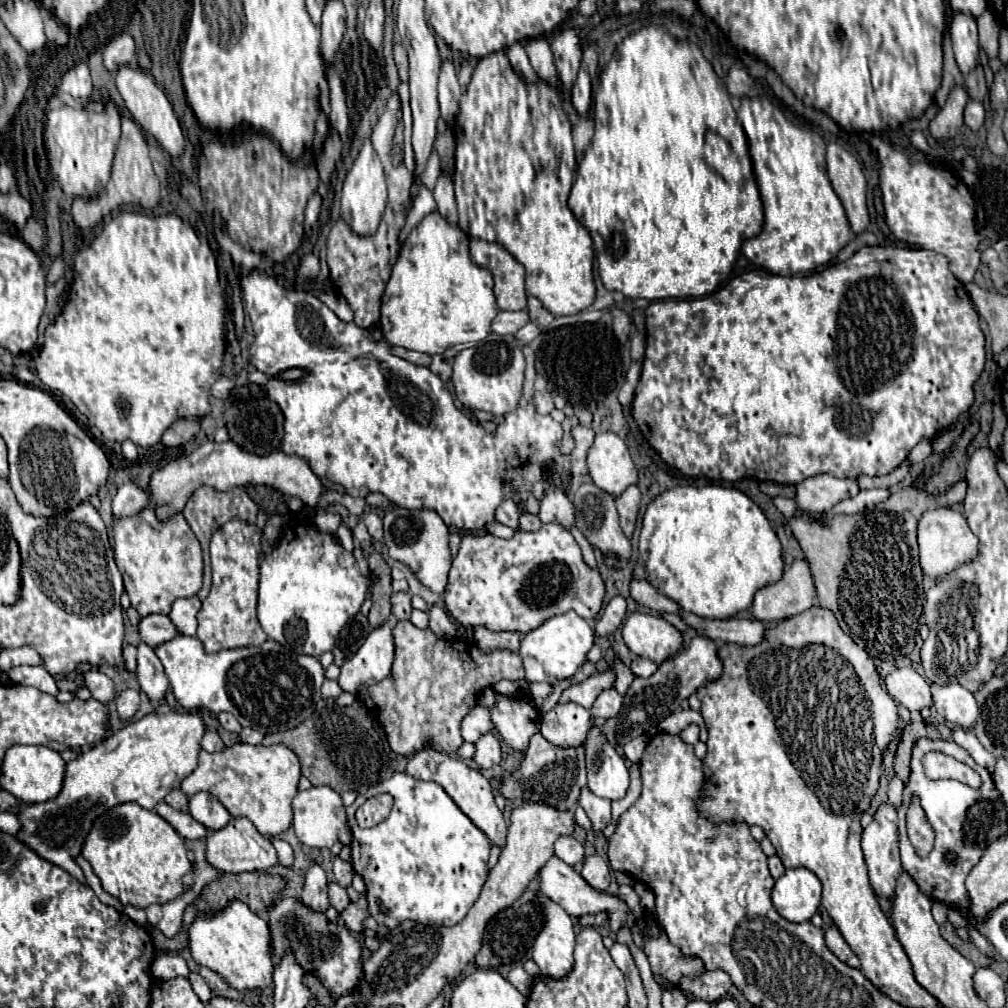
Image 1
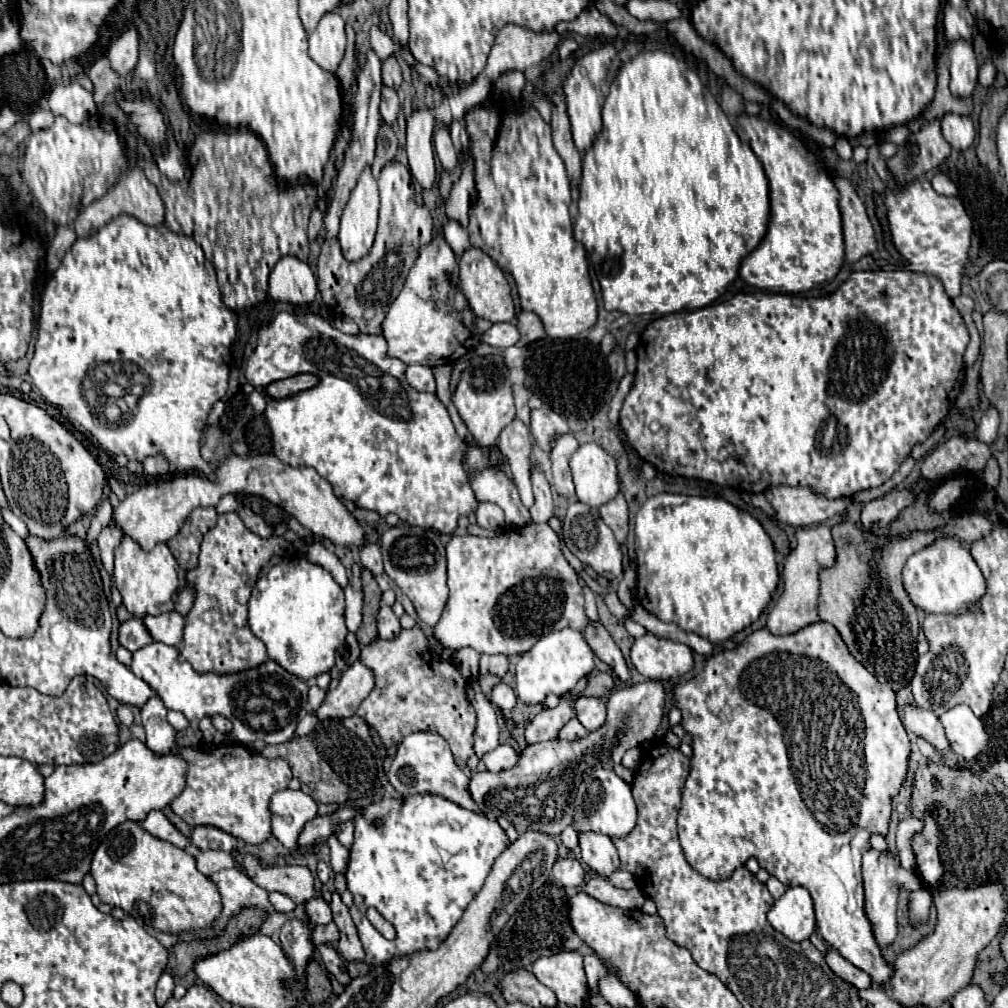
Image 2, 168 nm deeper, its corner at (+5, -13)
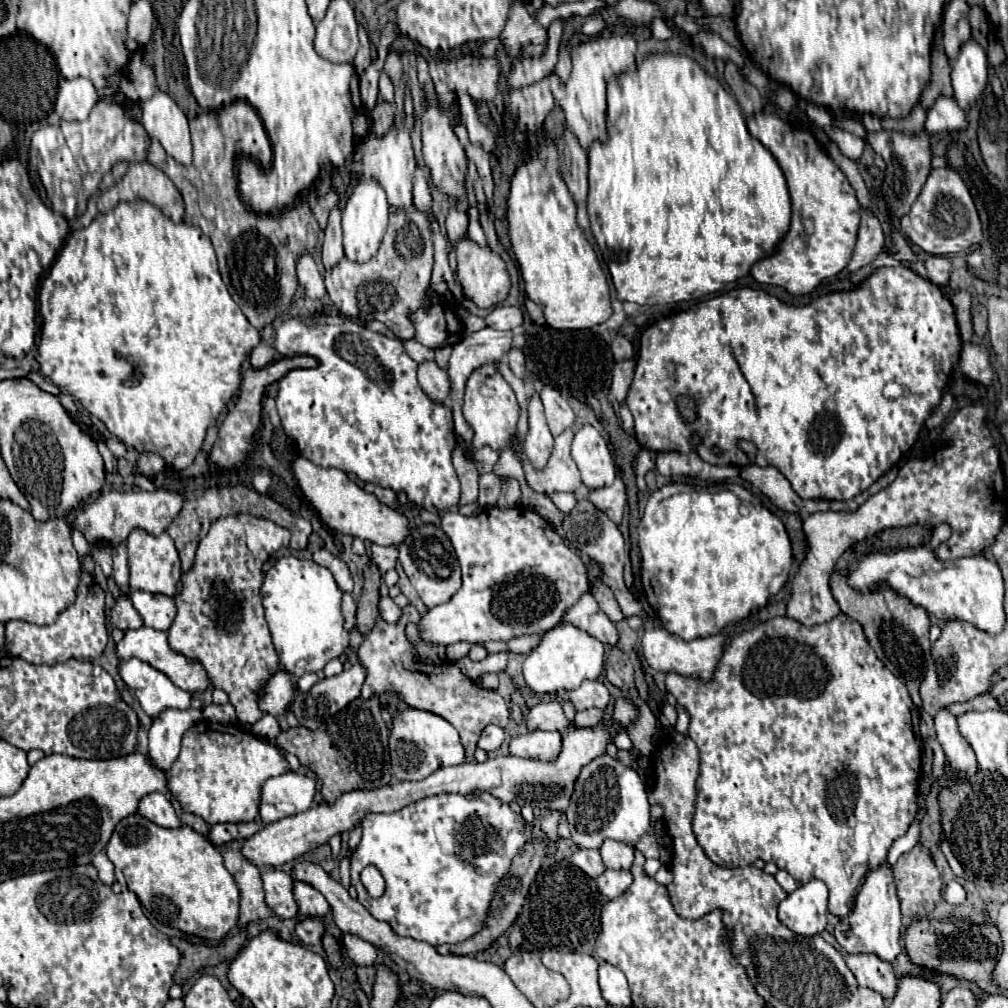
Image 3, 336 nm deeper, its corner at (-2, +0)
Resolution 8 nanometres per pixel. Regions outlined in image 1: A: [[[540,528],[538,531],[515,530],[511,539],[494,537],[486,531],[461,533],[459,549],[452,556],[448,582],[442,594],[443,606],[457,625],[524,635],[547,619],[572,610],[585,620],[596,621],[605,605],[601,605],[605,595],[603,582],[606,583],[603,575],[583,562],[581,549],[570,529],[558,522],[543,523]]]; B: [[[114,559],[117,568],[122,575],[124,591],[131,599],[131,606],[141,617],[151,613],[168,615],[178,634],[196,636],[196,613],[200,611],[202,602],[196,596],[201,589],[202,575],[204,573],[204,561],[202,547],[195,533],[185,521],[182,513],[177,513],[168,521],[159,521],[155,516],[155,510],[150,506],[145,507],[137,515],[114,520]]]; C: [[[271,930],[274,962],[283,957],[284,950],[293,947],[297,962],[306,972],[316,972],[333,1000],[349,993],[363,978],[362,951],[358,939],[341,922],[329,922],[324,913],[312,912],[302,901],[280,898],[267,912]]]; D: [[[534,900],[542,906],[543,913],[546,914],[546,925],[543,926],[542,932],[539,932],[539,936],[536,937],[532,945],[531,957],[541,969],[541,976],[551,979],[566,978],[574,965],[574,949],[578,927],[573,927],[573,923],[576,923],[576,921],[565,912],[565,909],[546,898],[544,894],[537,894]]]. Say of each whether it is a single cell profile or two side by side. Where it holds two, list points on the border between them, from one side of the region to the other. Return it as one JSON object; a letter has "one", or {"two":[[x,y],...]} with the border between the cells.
{"A":"one","B":{"two":[[195,596],[177,598],[171,604],[168,614]]},"C":"one","D":"one"}

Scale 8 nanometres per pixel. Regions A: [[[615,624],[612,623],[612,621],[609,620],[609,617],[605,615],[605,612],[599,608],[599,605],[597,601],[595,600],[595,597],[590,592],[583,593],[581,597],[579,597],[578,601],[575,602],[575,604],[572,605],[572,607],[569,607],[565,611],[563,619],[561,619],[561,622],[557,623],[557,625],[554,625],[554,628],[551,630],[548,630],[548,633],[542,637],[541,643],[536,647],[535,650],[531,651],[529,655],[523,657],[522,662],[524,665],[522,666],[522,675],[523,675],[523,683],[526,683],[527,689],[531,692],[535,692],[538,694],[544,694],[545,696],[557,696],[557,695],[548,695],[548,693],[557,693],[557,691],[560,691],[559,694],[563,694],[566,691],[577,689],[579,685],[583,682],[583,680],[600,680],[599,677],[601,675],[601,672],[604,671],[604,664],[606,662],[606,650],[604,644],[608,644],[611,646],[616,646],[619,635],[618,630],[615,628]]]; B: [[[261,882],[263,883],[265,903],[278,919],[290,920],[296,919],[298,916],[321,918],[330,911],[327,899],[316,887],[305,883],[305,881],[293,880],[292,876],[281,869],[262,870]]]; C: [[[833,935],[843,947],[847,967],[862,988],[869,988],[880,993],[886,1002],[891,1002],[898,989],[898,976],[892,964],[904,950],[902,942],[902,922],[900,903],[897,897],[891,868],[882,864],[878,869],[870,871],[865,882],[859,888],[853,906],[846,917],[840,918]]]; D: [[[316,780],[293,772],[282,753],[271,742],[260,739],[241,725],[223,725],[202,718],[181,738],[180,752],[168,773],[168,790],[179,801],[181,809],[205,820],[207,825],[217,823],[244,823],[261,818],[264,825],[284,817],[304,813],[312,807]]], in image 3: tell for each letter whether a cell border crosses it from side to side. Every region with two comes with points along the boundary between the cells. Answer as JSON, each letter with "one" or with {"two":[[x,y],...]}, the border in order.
{"A":{"two":[[554,628],[562,623],[569,623],[595,636],[604,643]]},"B":{"two":[[293,880],[292,897],[296,902],[299,915]]},"C":{"two":[[844,953],[872,953],[891,964]]},"D":{"two":[[291,771],[271,776],[260,787],[257,809],[259,817]]}}

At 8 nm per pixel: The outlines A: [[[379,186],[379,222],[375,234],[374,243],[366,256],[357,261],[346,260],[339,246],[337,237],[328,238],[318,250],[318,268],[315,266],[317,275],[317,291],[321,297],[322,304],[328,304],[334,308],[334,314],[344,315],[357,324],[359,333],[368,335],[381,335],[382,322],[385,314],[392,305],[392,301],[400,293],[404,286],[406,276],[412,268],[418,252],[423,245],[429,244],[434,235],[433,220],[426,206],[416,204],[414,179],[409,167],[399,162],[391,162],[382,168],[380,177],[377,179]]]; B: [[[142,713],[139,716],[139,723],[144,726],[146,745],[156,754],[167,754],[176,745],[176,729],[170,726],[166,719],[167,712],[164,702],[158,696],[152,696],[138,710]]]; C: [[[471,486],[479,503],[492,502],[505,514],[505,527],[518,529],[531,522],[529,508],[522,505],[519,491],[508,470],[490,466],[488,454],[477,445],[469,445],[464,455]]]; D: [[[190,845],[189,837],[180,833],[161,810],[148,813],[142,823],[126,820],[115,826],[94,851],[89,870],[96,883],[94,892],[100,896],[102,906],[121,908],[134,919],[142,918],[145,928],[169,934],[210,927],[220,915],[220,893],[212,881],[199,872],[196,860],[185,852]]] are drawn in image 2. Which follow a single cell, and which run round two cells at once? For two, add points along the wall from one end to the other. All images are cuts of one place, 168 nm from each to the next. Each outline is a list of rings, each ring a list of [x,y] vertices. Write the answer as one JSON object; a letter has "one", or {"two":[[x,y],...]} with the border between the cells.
{"A":"one","B":"one","C":"one","D":{"two":[[141,823],[147,831],[156,837],[170,841],[184,850]]}}

